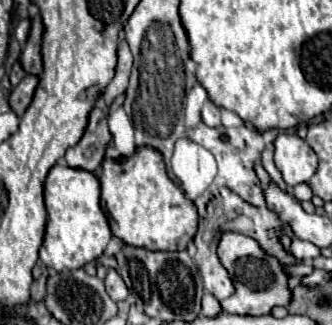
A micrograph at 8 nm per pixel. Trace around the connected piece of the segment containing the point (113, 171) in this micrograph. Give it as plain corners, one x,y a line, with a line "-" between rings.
139,147
125,161
103,161
101,201
109,213
111,231
131,247
149,251
183,251
197,233
197,207
167,175
163,157
151,147

